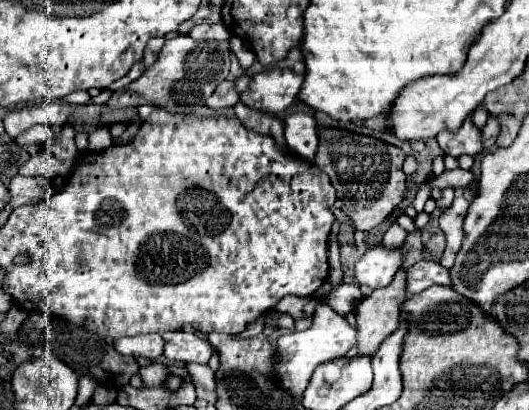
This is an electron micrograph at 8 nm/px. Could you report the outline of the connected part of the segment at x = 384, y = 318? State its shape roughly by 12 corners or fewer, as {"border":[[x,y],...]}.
{"border":[[406,272],[356,306],[358,354],[370,356],[400,324]]}

